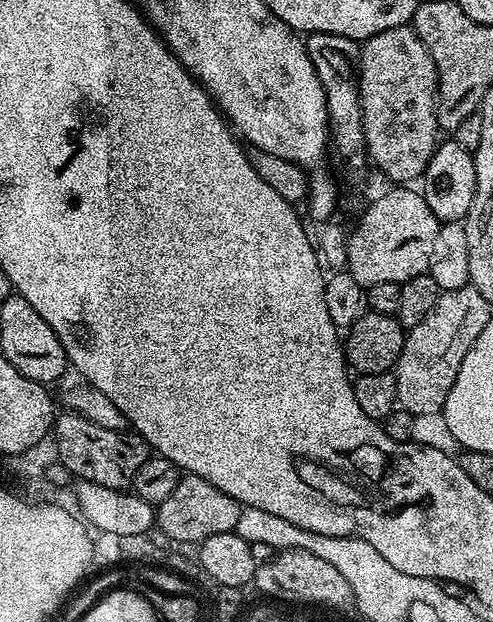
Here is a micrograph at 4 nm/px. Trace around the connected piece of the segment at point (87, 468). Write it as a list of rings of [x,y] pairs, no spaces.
[[[64,411],[55,418],[54,438],[58,461],[73,478],[104,487],[127,490],[142,463],[150,456],[147,443],[135,431],[121,431],[110,427],[98,427],[82,415]]]

